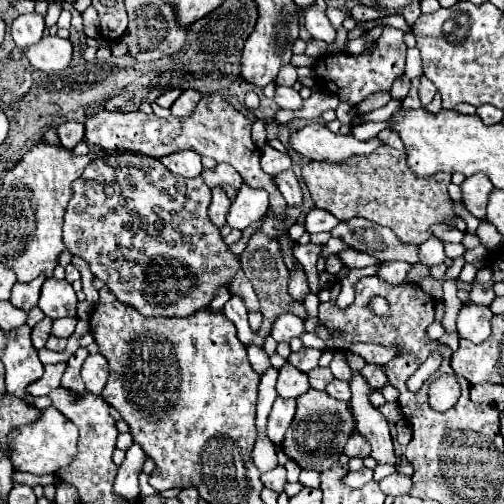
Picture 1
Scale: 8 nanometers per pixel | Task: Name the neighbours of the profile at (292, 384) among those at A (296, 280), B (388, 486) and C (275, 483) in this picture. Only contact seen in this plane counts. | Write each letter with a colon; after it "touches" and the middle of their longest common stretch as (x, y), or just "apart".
A: apart
B: apart
C: apart

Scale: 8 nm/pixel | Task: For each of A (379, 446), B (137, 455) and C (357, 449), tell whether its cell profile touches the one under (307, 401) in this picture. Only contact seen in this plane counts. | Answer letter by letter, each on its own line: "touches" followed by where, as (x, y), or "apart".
A: touches (352, 414)
B: apart
C: touches (347, 438)

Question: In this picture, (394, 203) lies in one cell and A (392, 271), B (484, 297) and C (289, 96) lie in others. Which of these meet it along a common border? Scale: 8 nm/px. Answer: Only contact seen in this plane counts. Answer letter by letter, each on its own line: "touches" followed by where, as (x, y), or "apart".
A: apart
B: apart
C: apart

